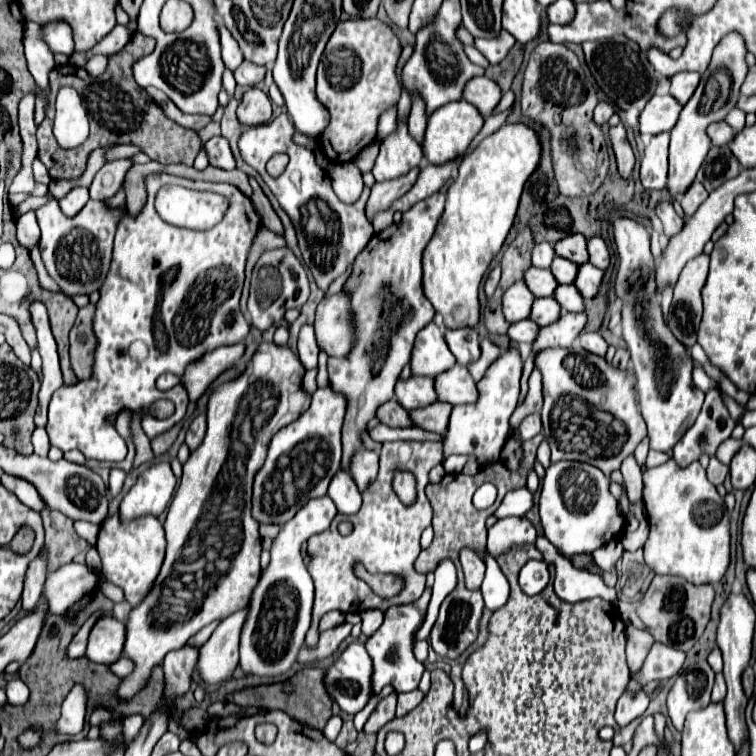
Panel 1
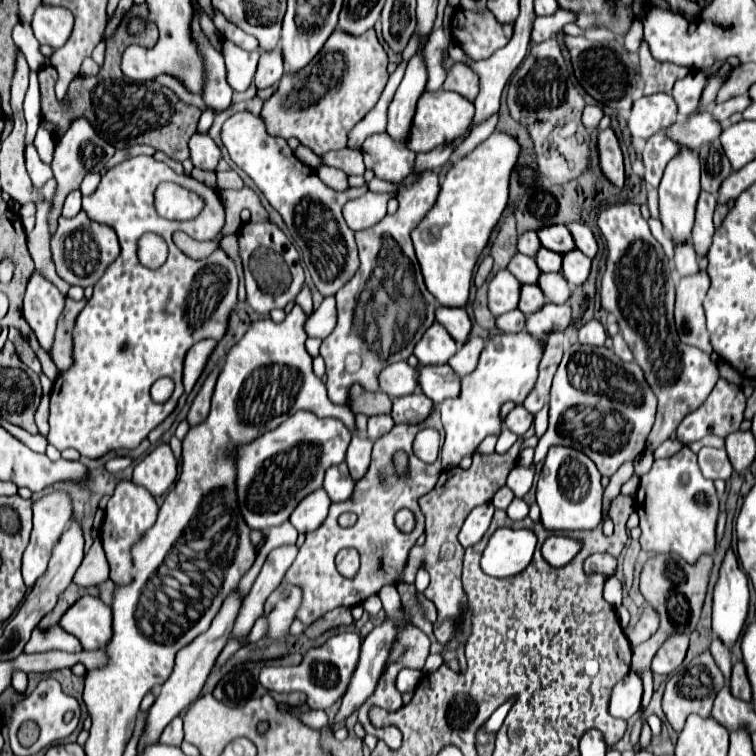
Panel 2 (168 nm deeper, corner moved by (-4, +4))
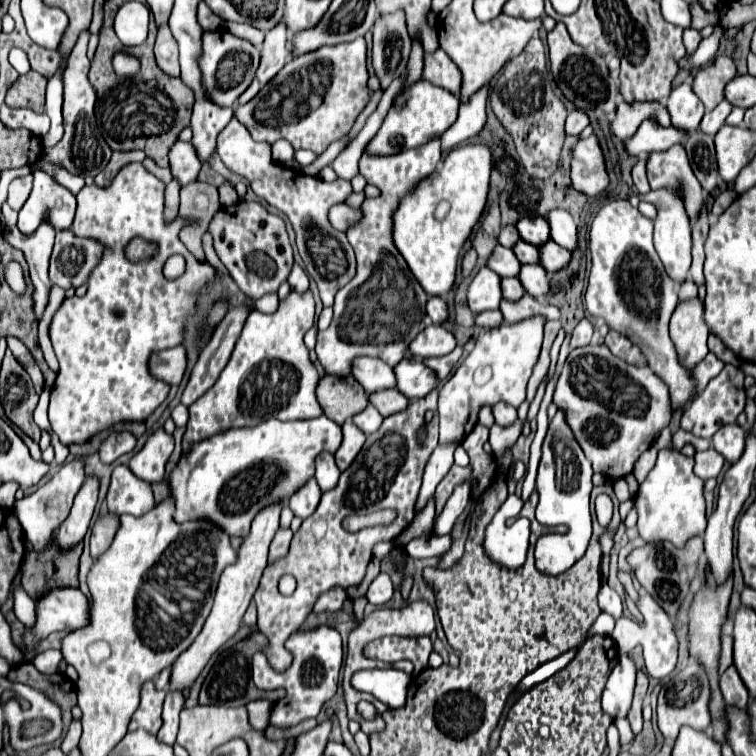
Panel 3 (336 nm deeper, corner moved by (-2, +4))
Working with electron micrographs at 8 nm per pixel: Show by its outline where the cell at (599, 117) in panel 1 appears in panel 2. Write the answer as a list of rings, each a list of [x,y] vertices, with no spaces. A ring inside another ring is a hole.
[[[598,105],[586,107],[584,113],[582,113],[582,125],[584,125],[586,129],[596,129],[602,117],[604,117],[604,113],[602,113],[602,109],[600,109]]]

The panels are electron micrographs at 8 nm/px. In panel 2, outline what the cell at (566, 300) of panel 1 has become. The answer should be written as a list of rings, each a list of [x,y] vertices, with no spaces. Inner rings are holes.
[[[540,273],[538,287],[542,289],[548,303],[560,305],[560,303],[566,303],[570,297],[568,283],[564,281],[564,277],[560,277],[560,273]]]

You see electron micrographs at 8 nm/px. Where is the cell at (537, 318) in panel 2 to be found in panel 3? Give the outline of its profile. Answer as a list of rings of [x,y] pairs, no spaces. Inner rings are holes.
[[[524,295],[516,303],[502,299],[500,311],[504,315],[504,323],[518,323],[518,321],[524,321],[526,317],[534,317],[534,315],[542,315],[542,317],[546,317],[546,321],[560,319],[560,311],[556,307],[552,307],[548,303],[540,303],[530,295]]]

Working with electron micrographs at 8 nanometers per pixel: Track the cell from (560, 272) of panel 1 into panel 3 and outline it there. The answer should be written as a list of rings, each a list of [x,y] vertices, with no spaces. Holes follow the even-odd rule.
[[[518,241],[514,245],[514,253],[516,257],[526,265],[526,263],[540,263],[540,253],[538,253],[538,247],[526,243],[526,241]]]

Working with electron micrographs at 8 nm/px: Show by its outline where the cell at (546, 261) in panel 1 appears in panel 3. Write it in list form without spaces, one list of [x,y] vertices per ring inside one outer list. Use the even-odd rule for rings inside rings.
[[[514,225],[502,227],[500,237],[498,237],[500,245],[504,245],[504,247],[514,247],[514,241],[518,241],[518,239],[520,239],[520,237],[518,237],[518,229],[516,229]]]

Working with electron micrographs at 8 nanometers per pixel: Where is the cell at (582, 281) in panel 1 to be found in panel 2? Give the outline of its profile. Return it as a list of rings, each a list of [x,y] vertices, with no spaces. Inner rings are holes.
[[[568,251],[562,255],[562,275],[570,287],[582,285],[590,273],[590,259],[580,251]]]

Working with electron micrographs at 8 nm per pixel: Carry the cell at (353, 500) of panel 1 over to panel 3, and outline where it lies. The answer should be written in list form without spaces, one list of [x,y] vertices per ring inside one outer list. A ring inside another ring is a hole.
[[[322,453],[316,459],[316,481],[320,485],[322,491],[330,491],[334,489],[334,485],[338,485],[338,477],[340,477],[340,469],[334,461],[334,457],[330,453]]]

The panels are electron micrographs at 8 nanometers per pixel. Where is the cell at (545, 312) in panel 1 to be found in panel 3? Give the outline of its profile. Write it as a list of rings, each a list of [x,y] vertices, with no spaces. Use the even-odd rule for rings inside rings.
[[[502,279],[502,295],[508,301],[518,301],[526,295],[526,291],[522,289],[522,283],[518,279]]]

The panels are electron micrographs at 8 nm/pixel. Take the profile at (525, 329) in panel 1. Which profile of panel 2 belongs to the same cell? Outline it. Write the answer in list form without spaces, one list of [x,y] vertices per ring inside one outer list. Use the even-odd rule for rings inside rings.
[[[514,309],[514,311],[508,311],[504,315],[498,315],[496,317],[496,327],[504,333],[518,333],[518,331],[524,331],[524,313]]]

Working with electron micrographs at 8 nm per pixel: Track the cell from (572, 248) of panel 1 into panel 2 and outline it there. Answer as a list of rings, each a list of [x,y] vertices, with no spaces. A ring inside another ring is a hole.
[[[548,225],[536,231],[542,247],[554,251],[554,253],[568,253],[568,249],[576,249],[572,247],[572,235],[568,233],[568,229],[564,225]]]

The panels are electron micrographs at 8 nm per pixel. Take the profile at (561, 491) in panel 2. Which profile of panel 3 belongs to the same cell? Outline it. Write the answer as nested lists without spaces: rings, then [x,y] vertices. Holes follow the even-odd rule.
[[[558,411],[556,417],[550,421],[550,429],[546,433],[542,445],[542,461],[538,467],[536,477],[536,491],[540,495],[540,503],[536,507],[536,519],[546,525],[566,525],[569,530],[580,531],[578,544],[578,560],[585,553],[589,544],[592,518],[590,512],[590,495],[592,491],[592,465],[582,453],[580,445],[576,443],[570,427],[564,421],[564,415]]]

